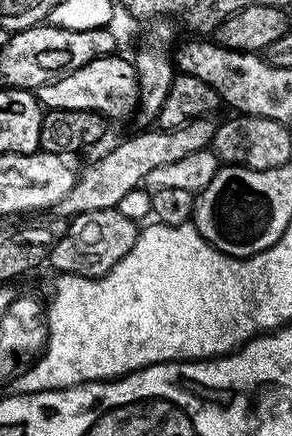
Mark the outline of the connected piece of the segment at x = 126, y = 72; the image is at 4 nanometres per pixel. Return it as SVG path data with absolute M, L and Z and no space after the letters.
M121 55L105 56L88 62L80 70L67 76L61 76L50 84L42 84L36 89L39 104L43 109L88 110L105 116L107 121L133 117L140 107L138 79L133 63L129 59L121 60Z

